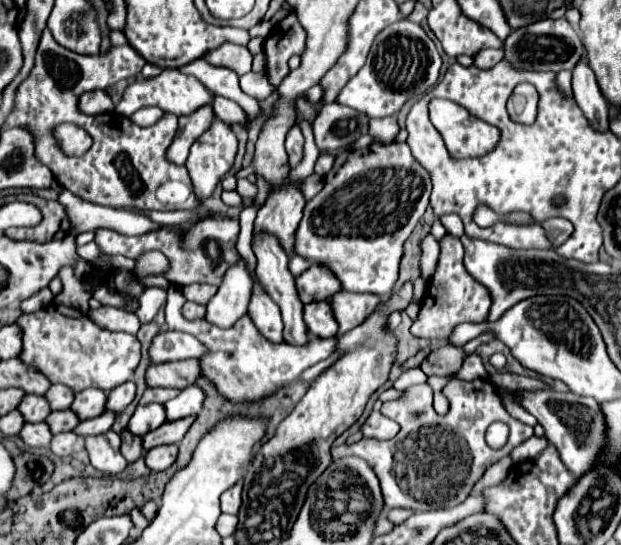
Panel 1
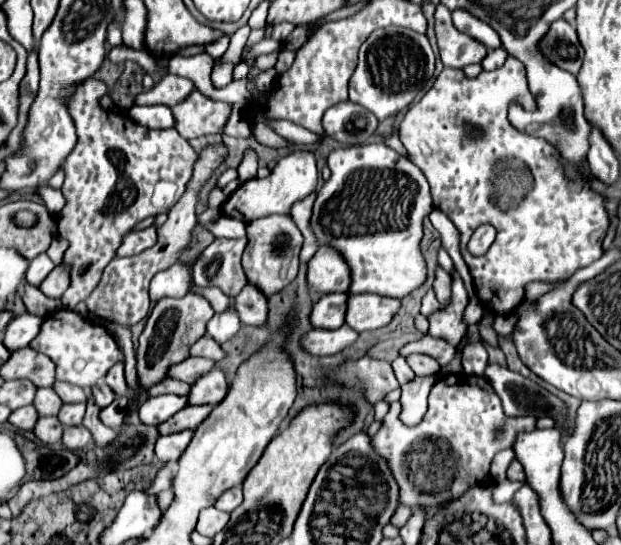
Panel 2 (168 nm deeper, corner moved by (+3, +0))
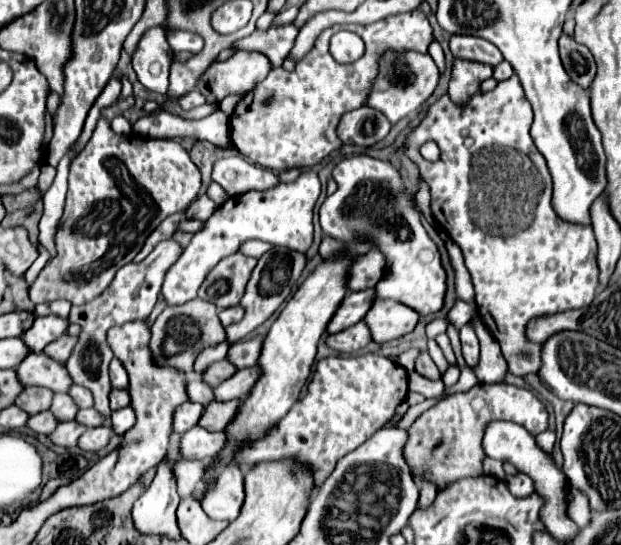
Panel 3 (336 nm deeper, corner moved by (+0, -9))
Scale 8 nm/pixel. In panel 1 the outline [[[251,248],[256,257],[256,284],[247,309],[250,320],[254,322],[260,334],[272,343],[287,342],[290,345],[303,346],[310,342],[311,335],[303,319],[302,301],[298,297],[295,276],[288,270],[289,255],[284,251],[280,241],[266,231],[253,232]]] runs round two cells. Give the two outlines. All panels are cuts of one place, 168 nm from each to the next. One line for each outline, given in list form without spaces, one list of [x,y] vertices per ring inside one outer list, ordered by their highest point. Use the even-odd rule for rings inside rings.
[[[266,231],[253,232],[251,248],[256,257],[255,274],[256,283],[263,287],[263,292],[276,302],[282,314],[284,323],[284,339],[290,345],[303,346],[310,342],[311,335],[303,319],[302,301],[298,297],[295,286],[295,276],[288,270],[289,255],[284,251],[280,241],[272,233]]]
[[[257,283],[254,284],[247,312],[250,320],[266,339],[276,344],[285,342],[284,323],[280,309],[268,293],[263,292],[263,287]]]

